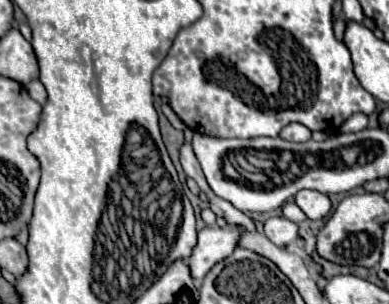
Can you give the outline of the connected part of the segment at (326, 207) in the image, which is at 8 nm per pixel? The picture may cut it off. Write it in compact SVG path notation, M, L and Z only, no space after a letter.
M301 190L301 192L297 192L295 202L307 214L307 218L311 218L311 220L321 220L331 210L329 196L323 194L323 192L317 192L317 190Z

